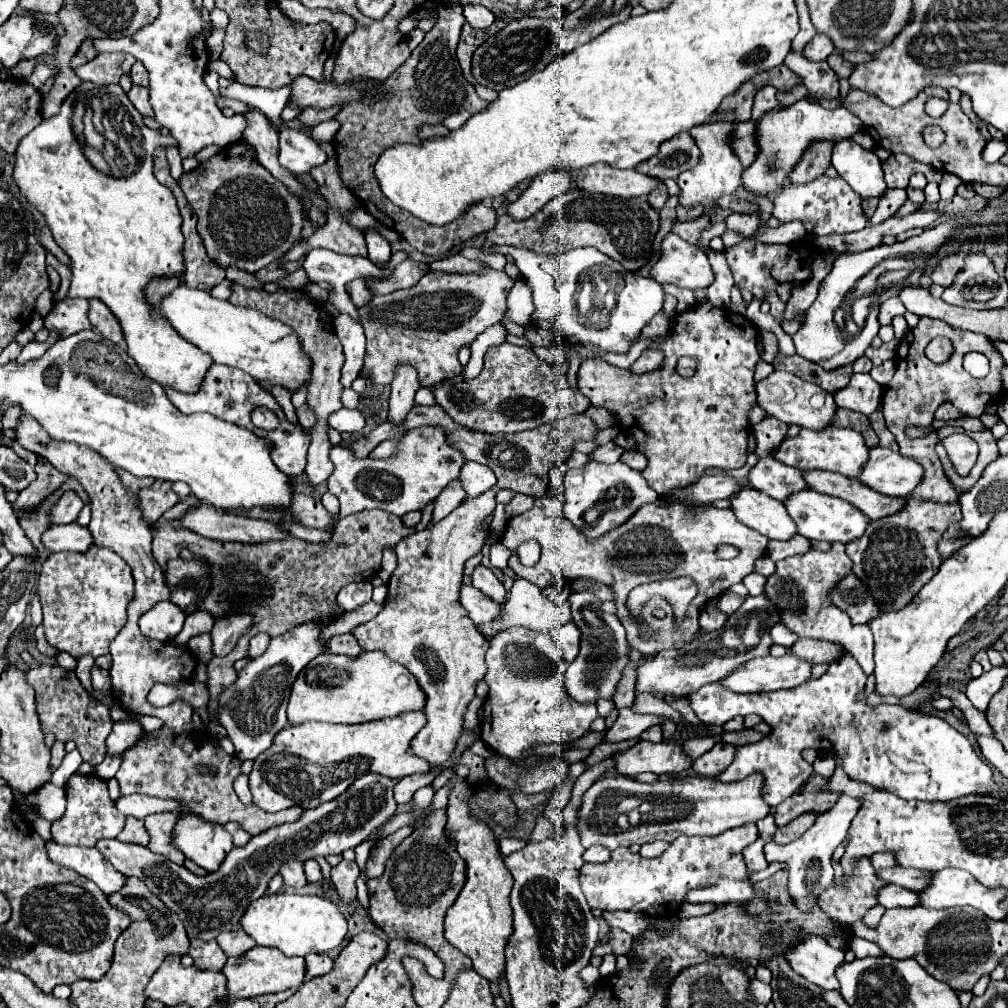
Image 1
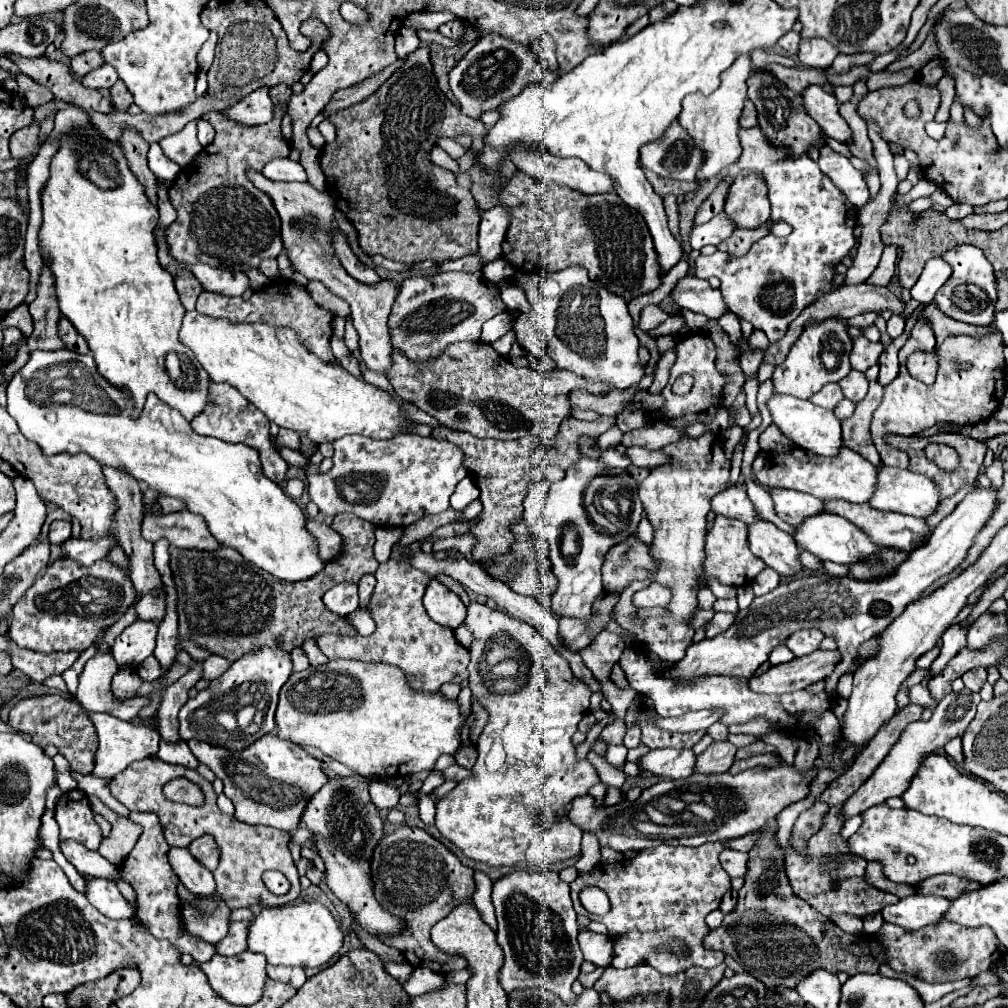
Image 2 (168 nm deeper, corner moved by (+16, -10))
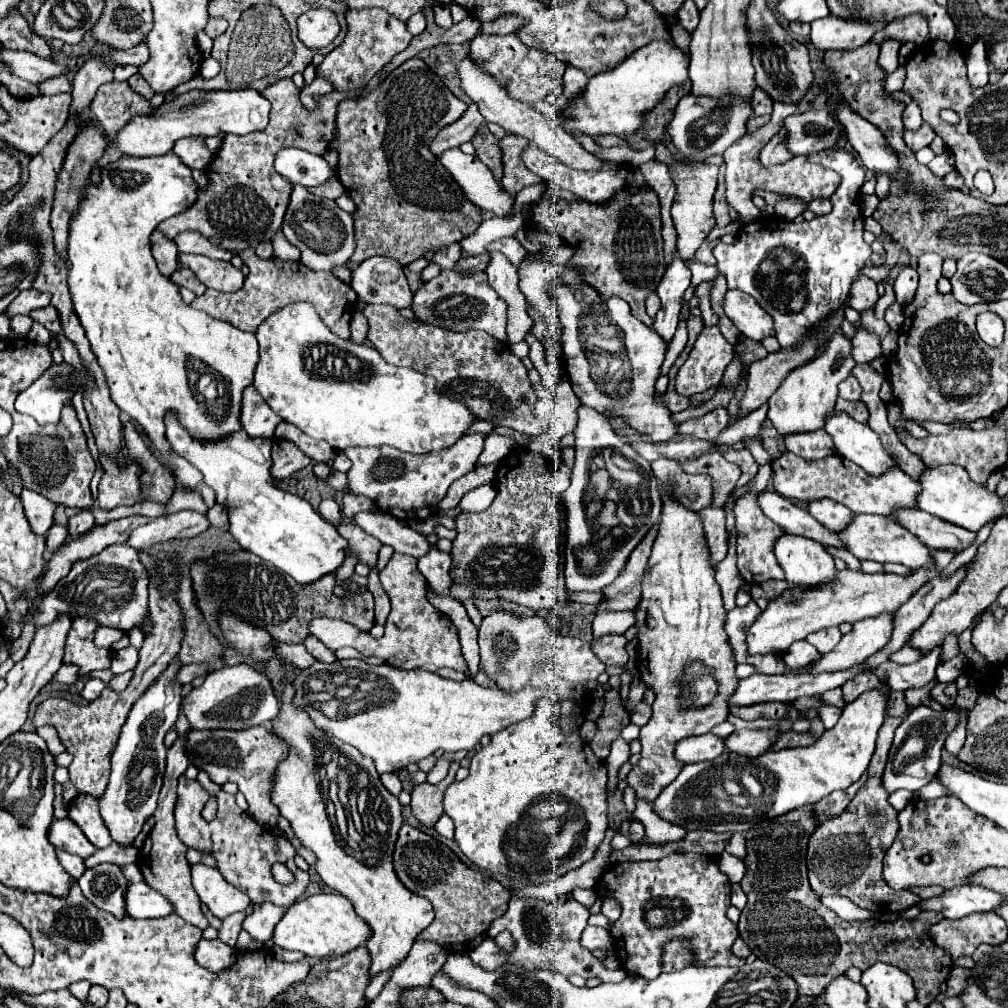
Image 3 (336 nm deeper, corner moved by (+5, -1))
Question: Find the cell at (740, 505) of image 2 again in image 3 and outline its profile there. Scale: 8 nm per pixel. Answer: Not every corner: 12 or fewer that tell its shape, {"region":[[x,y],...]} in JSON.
{"region":[[775,491],[757,495],[763,515],[785,533],[843,547],[835,533]]}

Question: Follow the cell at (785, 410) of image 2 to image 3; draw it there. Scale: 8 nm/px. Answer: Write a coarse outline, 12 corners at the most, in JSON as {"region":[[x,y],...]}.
{"region":[[833,411],[823,429],[839,455],[871,475],[895,465],[875,431]]}

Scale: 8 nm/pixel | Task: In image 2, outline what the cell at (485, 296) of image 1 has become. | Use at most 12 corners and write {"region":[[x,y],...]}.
{"region":[[482,272],[412,276],[388,320],[410,360],[506,310]]}

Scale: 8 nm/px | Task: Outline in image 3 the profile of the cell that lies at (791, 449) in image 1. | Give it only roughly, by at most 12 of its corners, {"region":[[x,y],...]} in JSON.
{"region":[[829,455],[771,461],[779,495],[829,497],[853,513],[915,507],[919,483],[899,467],[869,475]]}

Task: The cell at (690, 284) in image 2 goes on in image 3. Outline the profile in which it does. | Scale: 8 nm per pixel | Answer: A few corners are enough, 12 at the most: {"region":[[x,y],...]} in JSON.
{"region":[[729,289],[723,309],[745,337],[773,335],[771,317],[751,295]]}

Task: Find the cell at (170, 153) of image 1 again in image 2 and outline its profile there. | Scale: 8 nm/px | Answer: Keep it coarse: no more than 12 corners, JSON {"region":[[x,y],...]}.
{"region":[[158,188],[160,220],[156,230],[168,228],[176,210],[164,188]]}

